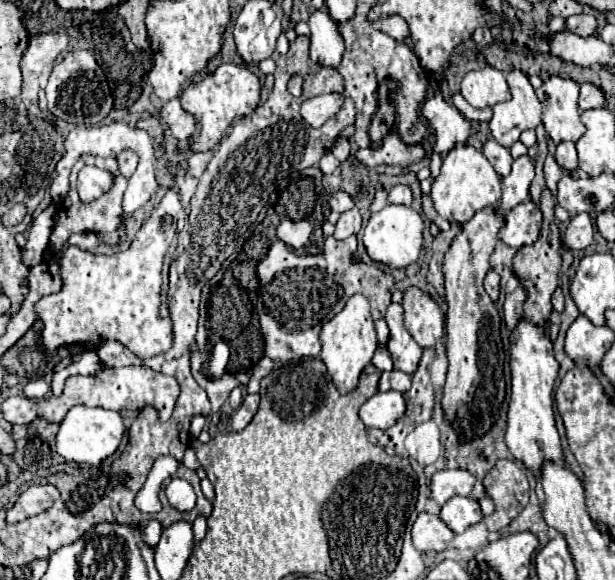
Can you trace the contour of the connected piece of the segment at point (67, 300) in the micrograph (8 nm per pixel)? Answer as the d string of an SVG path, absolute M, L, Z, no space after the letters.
M172 186L166 190L166 196L160 202L160 206L152 212L152 216L138 230L138 234L128 250L116 252L112 256L94 256L76 246L70 246L66 250L66 260L62 260L62 266L60 266L62 290L56 294L44 296L34 304L36 316L44 322L42 344L48 350L56 350L56 348L68 346L68 344L98 346L104 340L118 340L124 346L128 346L138 358L144 360L144 358L162 354L172 346L172 322L160 320L158 308L160 308L160 286L162 286L162 262L164 262L164 254L168 252L168 246L176 234L176 218L178 218L180 208L182 206L180 206L180 198L178 198L178 190L176 190L176 186Z

